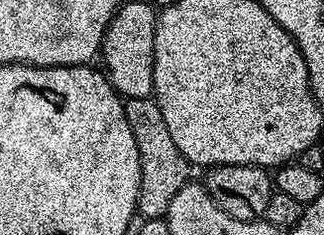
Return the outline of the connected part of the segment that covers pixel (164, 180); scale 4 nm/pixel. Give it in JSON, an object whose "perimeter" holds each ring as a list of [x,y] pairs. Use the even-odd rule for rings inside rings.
{"perimeter":[[[154,97],[129,98],[124,101],[125,120],[129,120],[129,128],[133,128],[133,140],[137,140],[137,152],[141,160],[141,188],[139,189],[140,219],[166,218],[169,204],[173,196],[185,188],[185,184],[192,177],[192,163],[177,148],[169,127],[165,125],[165,116],[161,116],[161,108],[155,103]]]}

